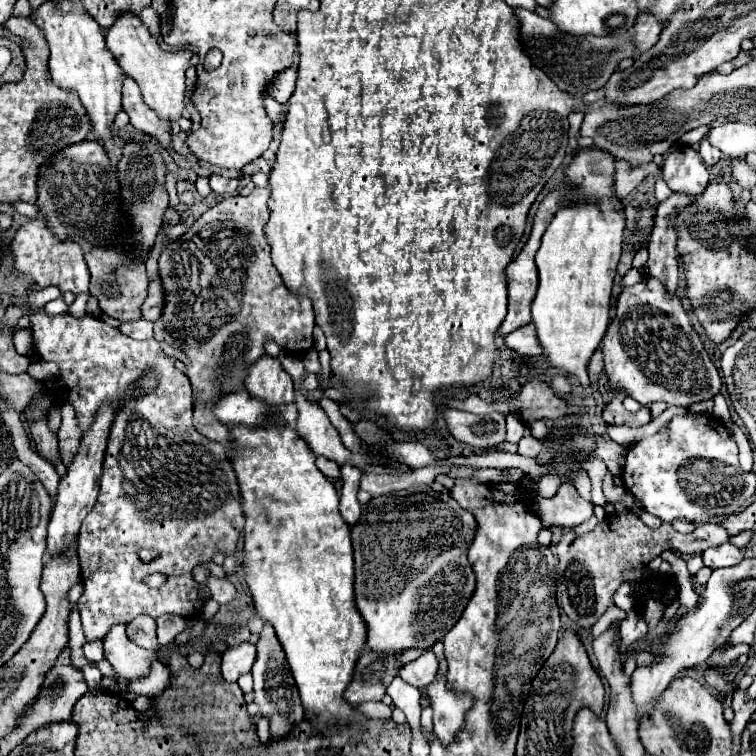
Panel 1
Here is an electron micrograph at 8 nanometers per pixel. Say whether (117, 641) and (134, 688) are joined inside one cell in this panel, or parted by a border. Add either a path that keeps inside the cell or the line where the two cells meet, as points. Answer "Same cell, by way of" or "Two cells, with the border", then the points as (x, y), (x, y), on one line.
Two cells, with the border (129, 682), (132, 682), (133, 680), (139, 678), (144, 678), (148, 674), (152, 661), (157, 657)

